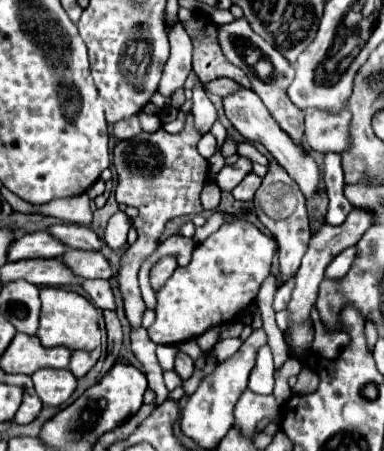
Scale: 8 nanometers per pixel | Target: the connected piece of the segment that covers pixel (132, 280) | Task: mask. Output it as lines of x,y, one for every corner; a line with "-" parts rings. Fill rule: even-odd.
189,114
185,128
179,134
169,134
163,130
163,126
161,130
153,134
145,134
145,130
141,130
137,138
121,140
113,148
113,166
119,178
117,190
115,190
116,201
119,204
139,208
139,216
133,220
133,226
139,232
139,238
123,254
123,258
119,260
119,270
117,270
119,290
123,294
123,310
131,328
141,326
141,318
145,312
145,304
139,292
137,272
141,264
161,244
165,224
175,216
199,214
203,210
199,202
199,194
205,182
209,180
209,162
197,152
199,140
201,140
201,134
197,134
197,130
193,128
193,116

